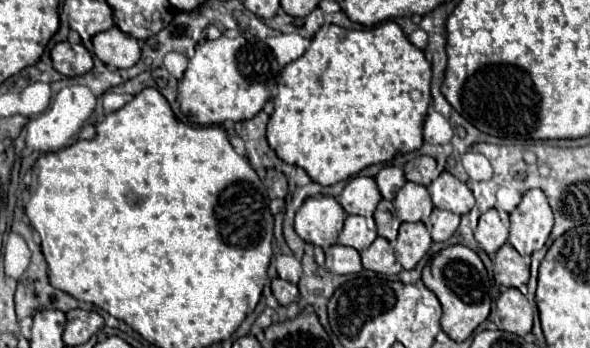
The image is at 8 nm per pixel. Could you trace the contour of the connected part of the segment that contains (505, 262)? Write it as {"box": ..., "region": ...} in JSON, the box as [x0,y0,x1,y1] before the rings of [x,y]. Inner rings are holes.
{"box":[493,243,529,288],"region":[[[505,243],[497,251],[493,259],[493,279],[501,288],[519,288],[529,281],[529,267],[511,243]]]}

